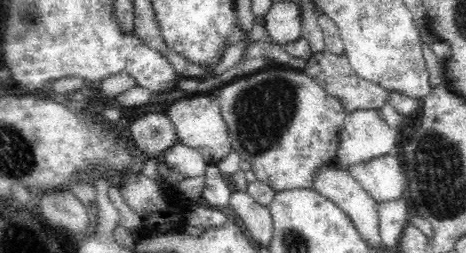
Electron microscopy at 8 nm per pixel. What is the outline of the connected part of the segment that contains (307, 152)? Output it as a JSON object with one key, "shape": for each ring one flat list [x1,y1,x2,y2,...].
{"shape":[[265,66,263,70,249,74,249,78,245,80,237,80,223,86,219,90,219,100,223,120,229,130,231,148,251,164,251,170,255,172,257,180,269,184,273,192,283,192,291,188,315,188,315,170,323,164,337,162,337,148,341,142,345,122,349,120,349,112,343,108,339,100,331,98,307,74,293,70,289,66]]}

